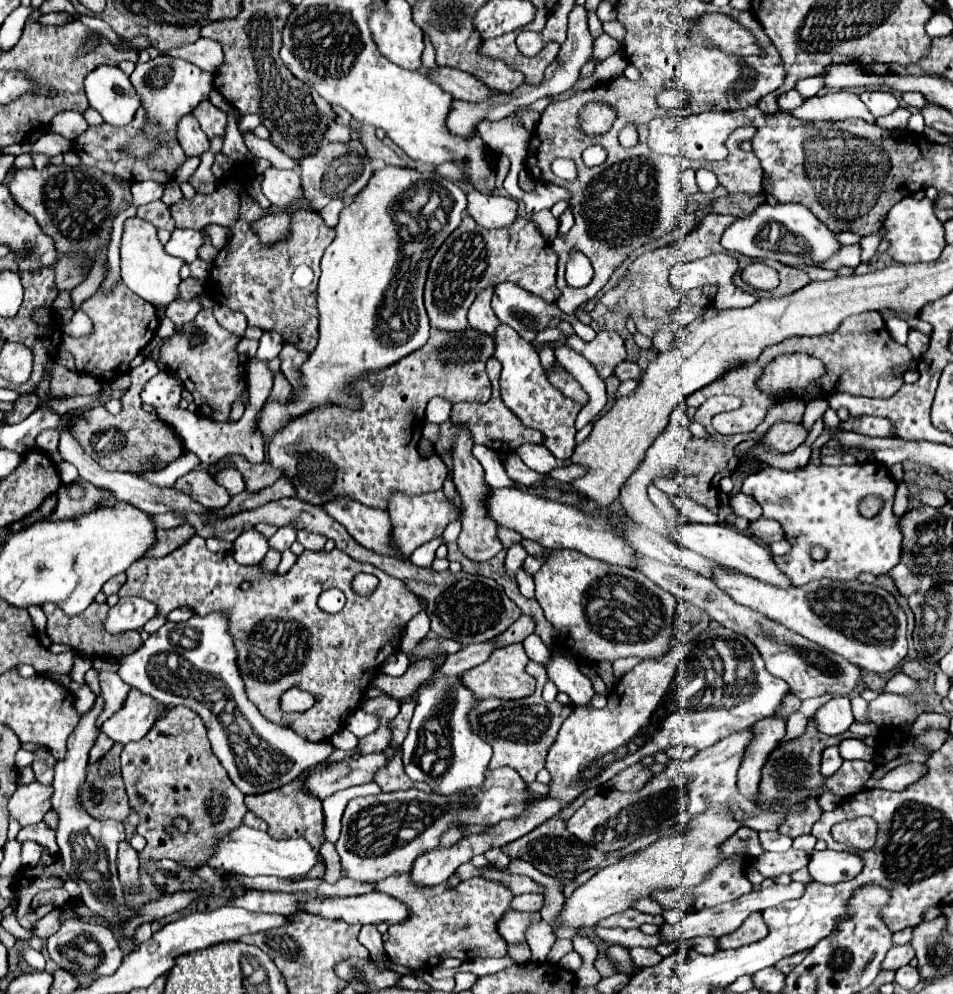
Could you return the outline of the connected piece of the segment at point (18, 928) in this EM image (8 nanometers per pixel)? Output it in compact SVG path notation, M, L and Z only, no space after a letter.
M13 900L12 903L10 904L10 906L13 909L13 912L11 915L3 918L1 926L11 935L13 935L17 940L29 941L35 936L32 933L32 930L27 930L18 923L16 917L17 905L18 905L17 901Z

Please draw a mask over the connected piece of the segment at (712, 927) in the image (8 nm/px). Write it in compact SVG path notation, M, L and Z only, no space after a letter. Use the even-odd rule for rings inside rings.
M792 881L790 885L772 885L768 889L760 889L760 891L752 891L748 895L742 895L740 899L736 901L730 901L730 903L722 903L718 907L712 907L712 909L704 909L704 911L694 911L694 913L688 913L678 925L662 925L660 927L660 933L666 941L670 943L678 943L678 941L684 941L688 937L698 937L698 935L712 935L712 937L720 937L720 935L728 935L732 931L736 931L742 921L754 913L754 911L764 911L768 907L774 907L774 905L780 905L782 901L790 901L790 899L798 899L802 897L806 889L806 883L796 883Z

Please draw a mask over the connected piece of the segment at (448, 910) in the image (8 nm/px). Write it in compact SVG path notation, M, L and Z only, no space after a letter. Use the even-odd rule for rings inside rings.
M394 873L378 883L364 883L364 881L350 881L342 877L336 883L320 883L316 891L304 893L274 893L274 891L244 891L236 895L228 905L244 907L248 911L262 911L262 913L278 913L278 915L292 915L300 909L304 899L312 897L354 897L364 893L388 893L396 899L404 901L412 911L412 917L392 925L388 929L388 939L384 941L384 951L388 959L392 957L394 963L426 971L438 965L438 959L458 957L462 961L474 957L504 957L506 955L506 941L496 931L498 919L510 911L510 899L514 897L502 883L488 881L482 877L460 881L456 887L450 887L446 881L442 885L432 887L418 887L410 881L410 873Z

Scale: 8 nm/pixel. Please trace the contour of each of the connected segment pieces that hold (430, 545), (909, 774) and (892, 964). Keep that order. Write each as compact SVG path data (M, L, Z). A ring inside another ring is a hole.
M441 537L425 543L411 554L410 561L419 567L430 567L435 559L436 550L442 543Z
M908 763L908 765L898 765L892 771L884 773L880 779L868 779L864 783L864 789L886 789L886 791L902 791L910 783L916 783L924 775L924 765L922 763Z
M900 945L900 947L892 947L884 961L882 961L882 969L890 969L890 971L896 971L900 967L904 967L906 963L910 963L914 959L914 949L912 945Z

